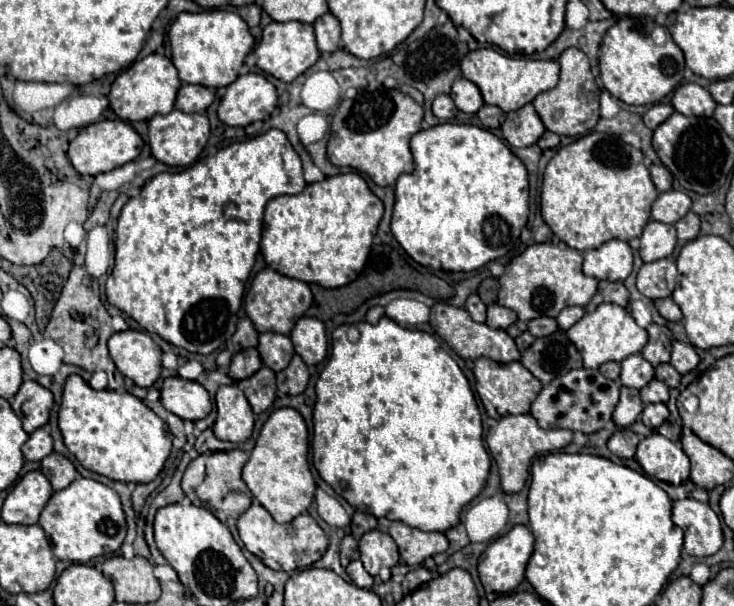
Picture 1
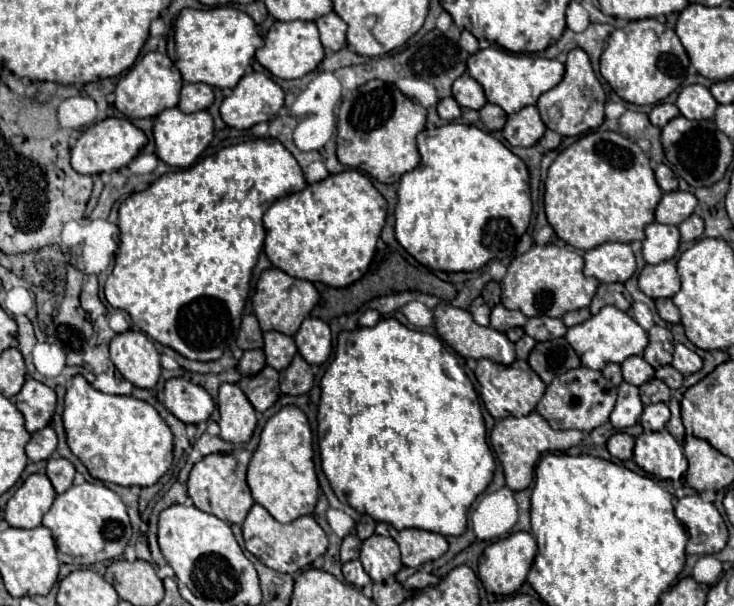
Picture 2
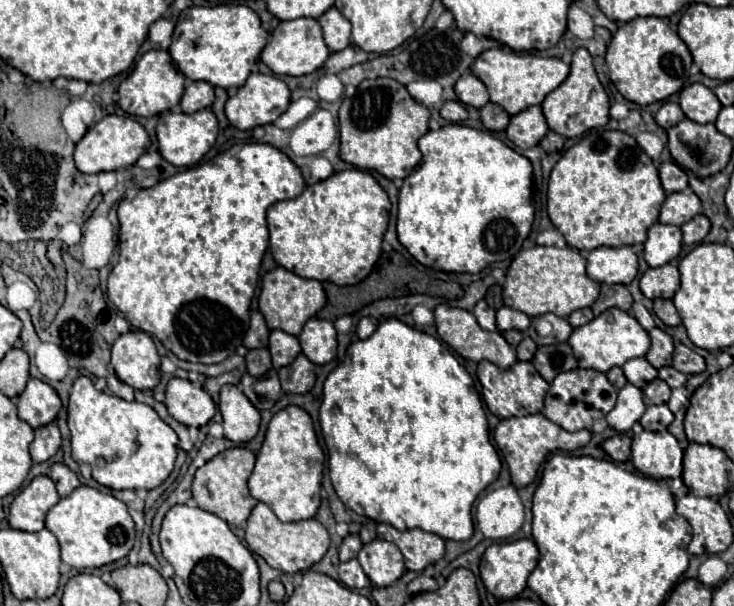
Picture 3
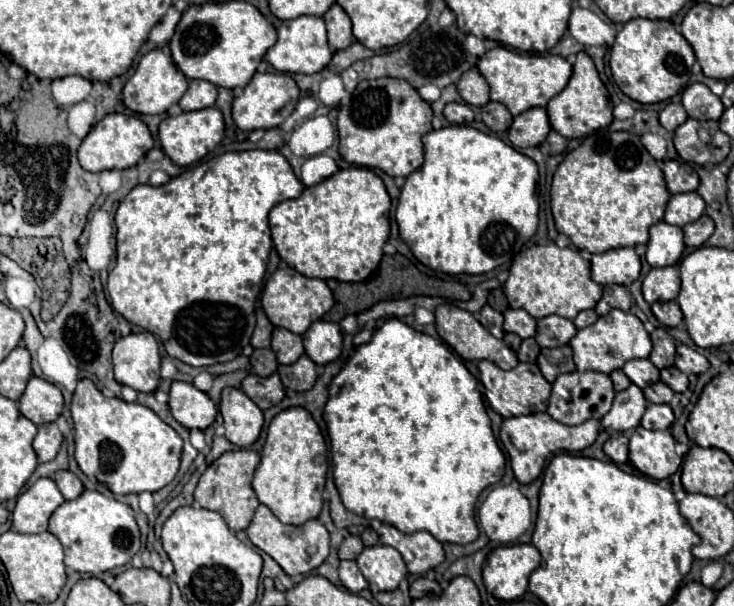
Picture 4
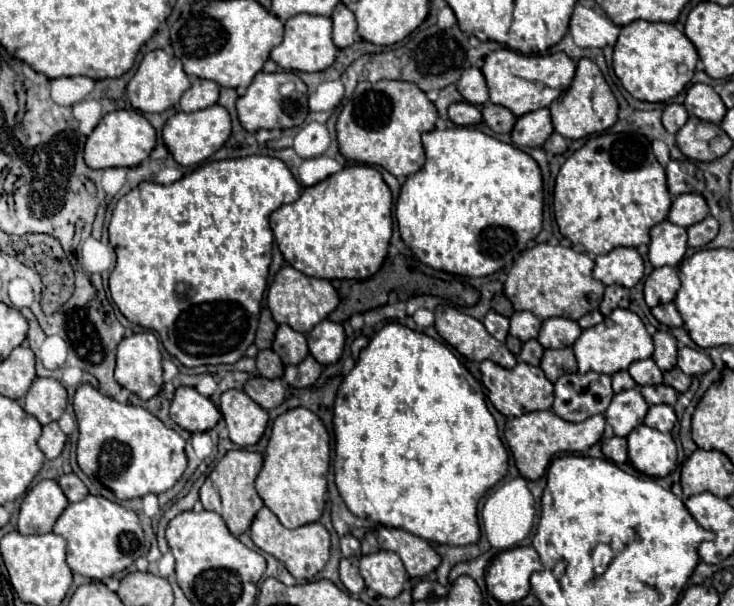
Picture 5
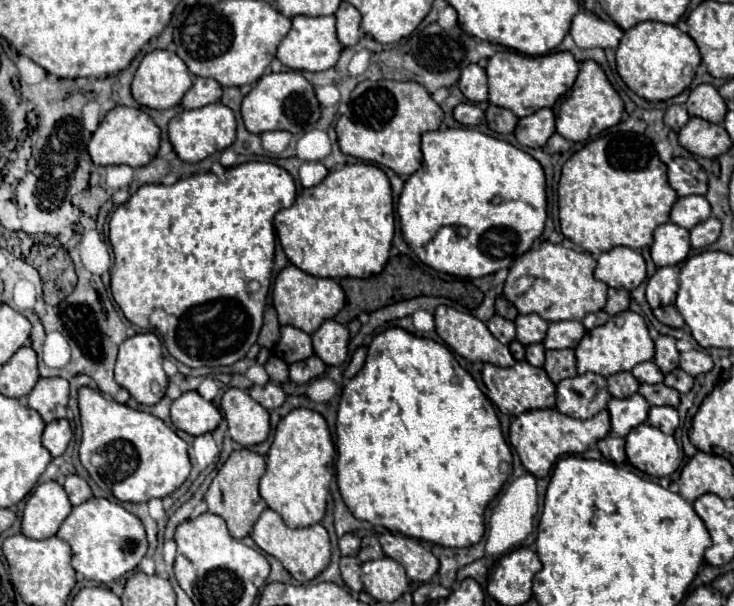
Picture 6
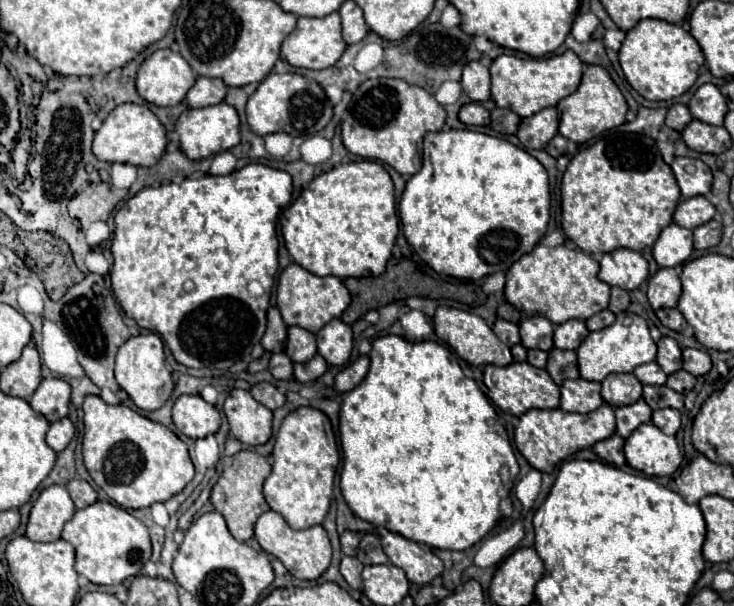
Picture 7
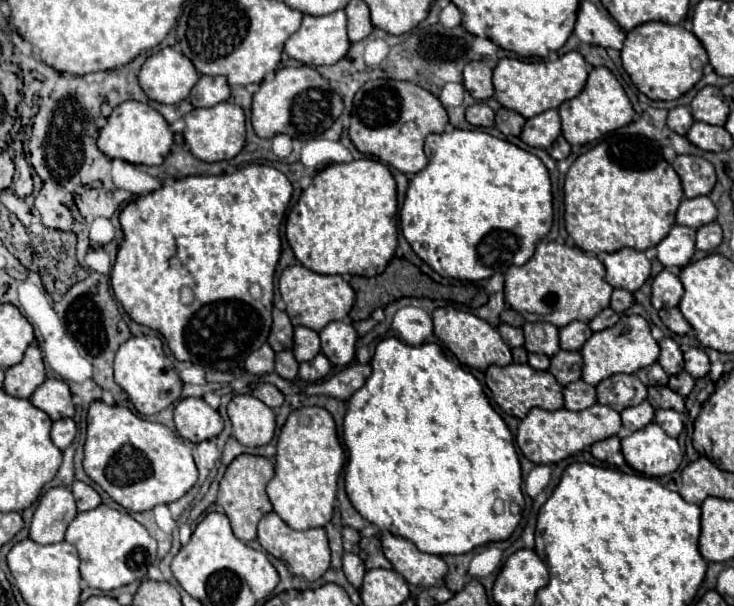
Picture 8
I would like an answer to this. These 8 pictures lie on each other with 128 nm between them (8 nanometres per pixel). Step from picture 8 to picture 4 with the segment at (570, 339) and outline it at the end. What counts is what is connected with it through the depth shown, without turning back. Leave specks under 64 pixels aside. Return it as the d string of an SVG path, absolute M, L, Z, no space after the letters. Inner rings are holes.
M552 314L538 320L534 338L544 348L558 348L558 346L568 344L574 334L576 334L576 326L572 320Z

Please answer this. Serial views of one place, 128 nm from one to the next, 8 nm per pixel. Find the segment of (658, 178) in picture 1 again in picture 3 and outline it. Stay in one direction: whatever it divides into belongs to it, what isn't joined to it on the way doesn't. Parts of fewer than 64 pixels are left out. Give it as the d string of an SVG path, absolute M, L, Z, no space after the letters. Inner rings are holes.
M662 162L658 170L660 170L660 180L662 180L666 194L688 188L688 176L676 162Z

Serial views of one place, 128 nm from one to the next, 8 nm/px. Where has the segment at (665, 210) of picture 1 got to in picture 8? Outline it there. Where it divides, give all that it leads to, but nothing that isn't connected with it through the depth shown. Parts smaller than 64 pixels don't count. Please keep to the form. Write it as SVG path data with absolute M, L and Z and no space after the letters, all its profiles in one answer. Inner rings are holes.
M708 196L684 198L676 212L676 224L688 228L700 228L714 220L716 220L716 206Z

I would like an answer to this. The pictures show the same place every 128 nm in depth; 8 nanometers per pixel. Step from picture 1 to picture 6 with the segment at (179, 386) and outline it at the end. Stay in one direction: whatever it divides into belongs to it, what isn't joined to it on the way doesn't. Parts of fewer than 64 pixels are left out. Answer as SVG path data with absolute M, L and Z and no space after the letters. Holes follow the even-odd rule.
M184 392L180 398L176 398L172 402L170 414L172 424L192 436L214 432L222 422L218 408L212 402L204 400L198 392Z

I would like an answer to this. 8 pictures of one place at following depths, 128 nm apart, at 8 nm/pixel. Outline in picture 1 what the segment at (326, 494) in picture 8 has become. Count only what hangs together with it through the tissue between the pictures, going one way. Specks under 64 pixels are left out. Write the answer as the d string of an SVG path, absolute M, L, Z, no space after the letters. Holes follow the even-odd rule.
M280 408L270 414L270 418L264 422L264 426L260 430L260 436L256 440L252 454L250 454L250 460L242 468L242 480L246 482L250 492L260 500L260 504L272 514L272 518L276 522L282 522L282 524L290 522L310 506L310 502L314 498L316 484L314 484L310 466L308 466L308 428L306 428L298 410Z

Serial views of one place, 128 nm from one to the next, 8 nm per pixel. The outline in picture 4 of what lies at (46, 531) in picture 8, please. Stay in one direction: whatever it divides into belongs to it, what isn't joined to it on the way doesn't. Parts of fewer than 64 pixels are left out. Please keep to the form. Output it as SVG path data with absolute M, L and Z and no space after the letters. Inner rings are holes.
M38 478L16 500L12 528L22 534L40 534L48 530L50 514L64 502L58 486L50 478Z

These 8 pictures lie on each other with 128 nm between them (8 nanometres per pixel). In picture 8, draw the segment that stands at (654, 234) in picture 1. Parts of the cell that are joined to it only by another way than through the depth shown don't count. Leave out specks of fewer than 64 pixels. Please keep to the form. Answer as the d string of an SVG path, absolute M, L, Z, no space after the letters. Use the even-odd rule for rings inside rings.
M674 224L668 236L656 246L658 250L658 260L662 266L686 266L690 258L694 256L694 240L696 240L696 230L688 226Z

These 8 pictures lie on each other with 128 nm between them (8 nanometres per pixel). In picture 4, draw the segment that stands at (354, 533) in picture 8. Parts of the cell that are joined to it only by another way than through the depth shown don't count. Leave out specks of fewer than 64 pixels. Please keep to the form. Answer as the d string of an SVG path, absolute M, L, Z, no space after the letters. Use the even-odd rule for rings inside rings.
M348 534L348 536L344 538L344 542L340 544L338 556L340 556L340 560L354 560L362 550L364 550L364 544L362 544L360 536Z

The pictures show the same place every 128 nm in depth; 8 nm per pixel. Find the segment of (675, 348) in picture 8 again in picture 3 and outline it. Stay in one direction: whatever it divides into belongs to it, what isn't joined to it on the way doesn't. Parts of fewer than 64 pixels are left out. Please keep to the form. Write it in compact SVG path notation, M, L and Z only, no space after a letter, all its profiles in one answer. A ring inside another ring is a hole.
M654 328L654 330L650 330L650 340L652 340L652 346L650 346L648 354L646 354L646 360L654 368L670 366L672 364L672 352L674 352L672 338L664 330Z

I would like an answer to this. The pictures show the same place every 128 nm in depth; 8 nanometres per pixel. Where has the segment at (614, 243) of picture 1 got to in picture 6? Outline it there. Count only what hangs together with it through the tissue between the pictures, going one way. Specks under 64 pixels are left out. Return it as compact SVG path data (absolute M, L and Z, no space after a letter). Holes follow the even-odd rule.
M616 246L610 252L600 254L594 276L612 288L634 290L646 278L646 262L640 252Z

